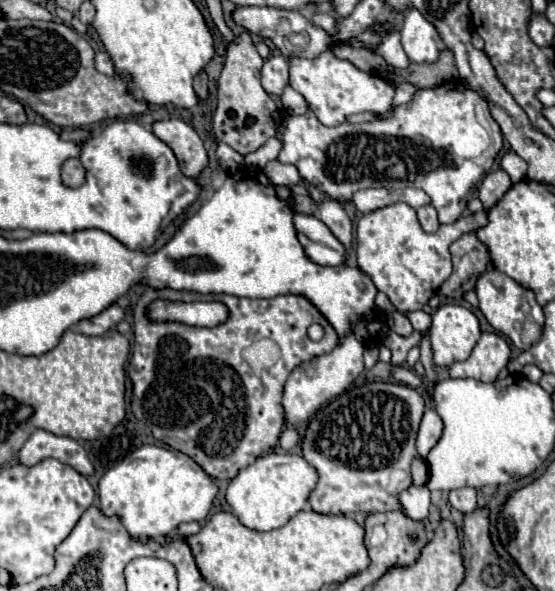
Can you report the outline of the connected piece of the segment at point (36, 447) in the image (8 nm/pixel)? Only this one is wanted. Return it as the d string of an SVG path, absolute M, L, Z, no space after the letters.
M36 430L22 446L18 460L24 466L32 466L46 458L56 458L56 460L72 466L82 476L94 474L94 466L88 458L86 450L76 440L72 440L68 436L56 436L46 430Z

